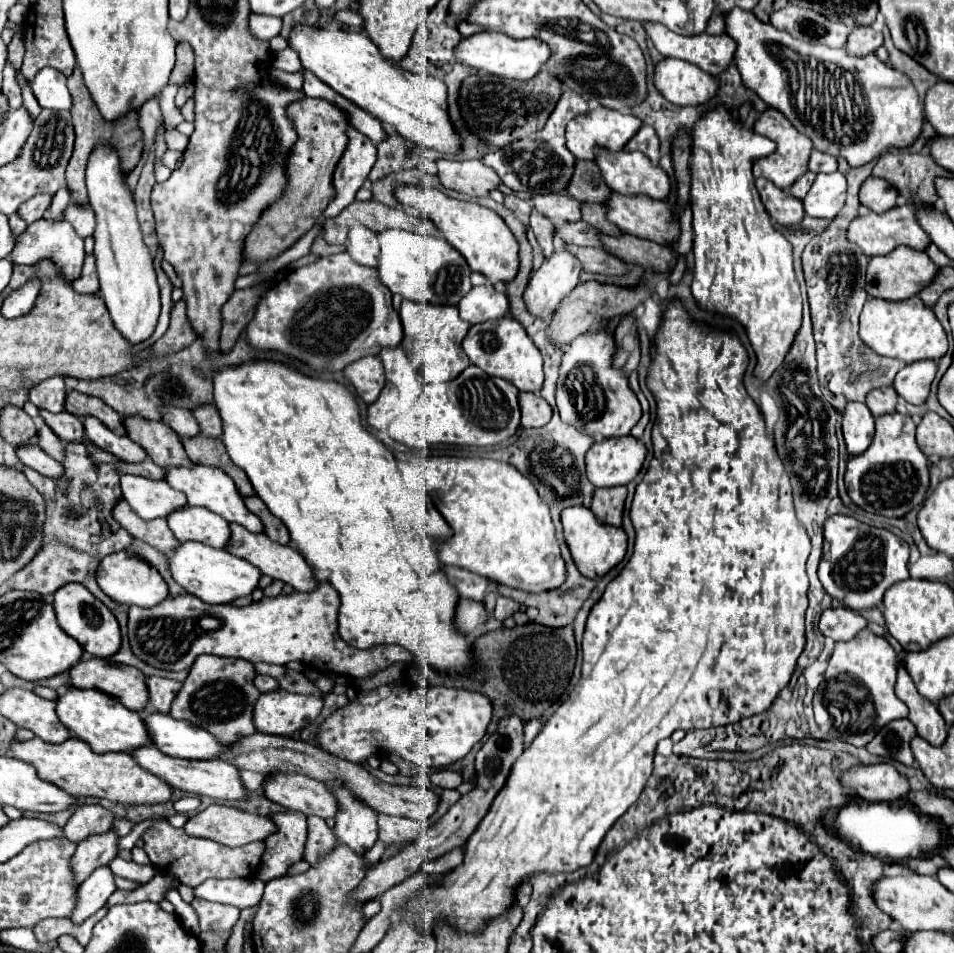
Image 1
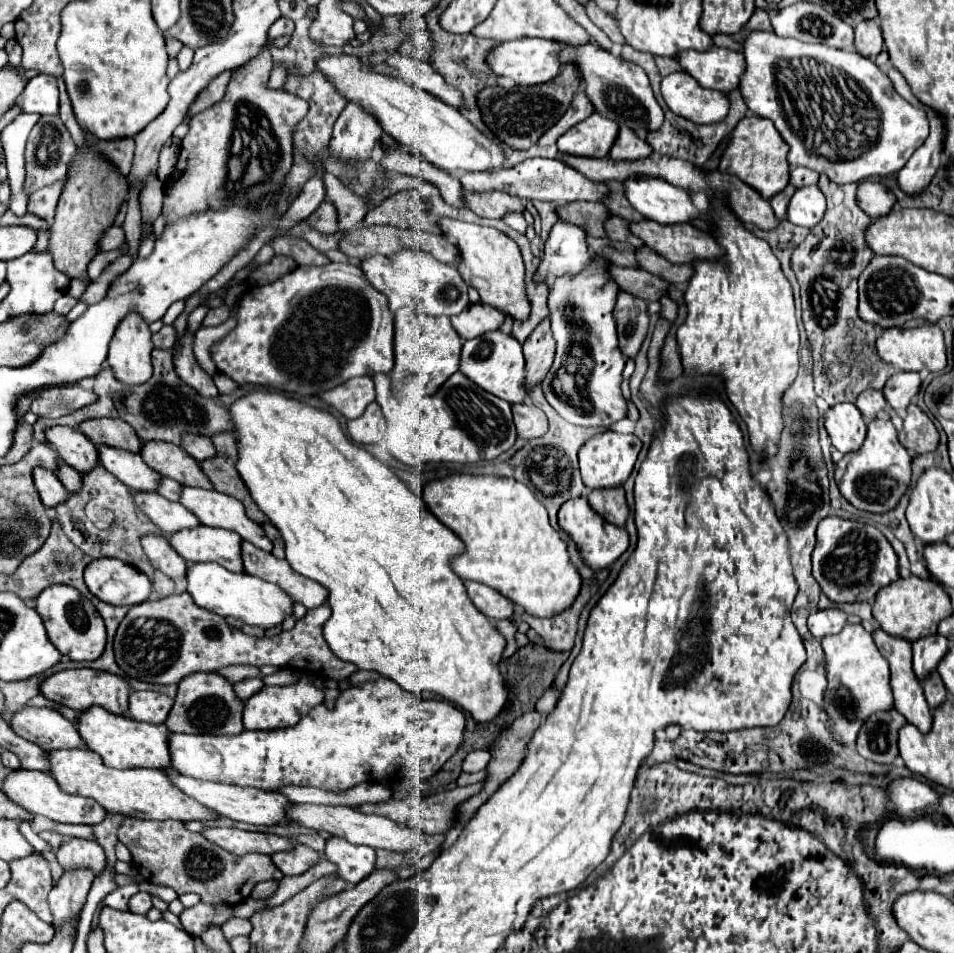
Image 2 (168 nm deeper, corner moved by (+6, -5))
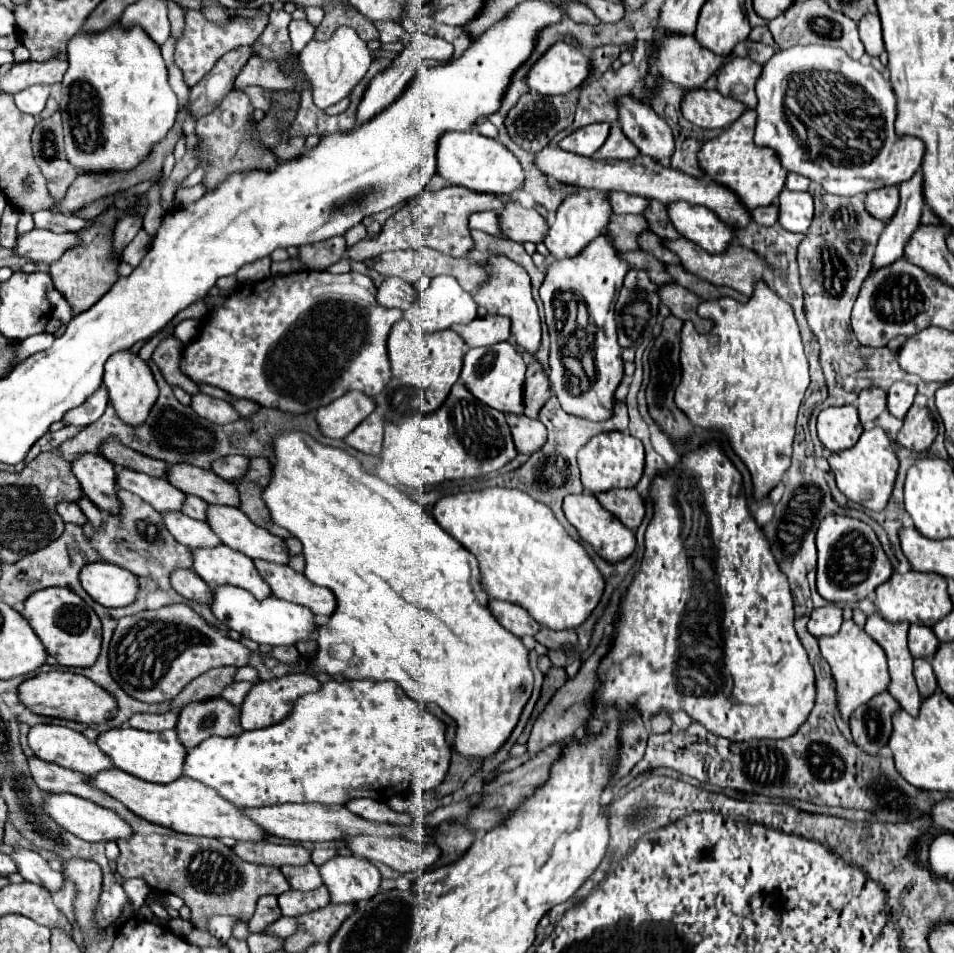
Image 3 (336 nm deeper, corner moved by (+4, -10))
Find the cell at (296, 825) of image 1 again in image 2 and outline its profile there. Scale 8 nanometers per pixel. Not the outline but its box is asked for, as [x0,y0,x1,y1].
[271,843,319,875]

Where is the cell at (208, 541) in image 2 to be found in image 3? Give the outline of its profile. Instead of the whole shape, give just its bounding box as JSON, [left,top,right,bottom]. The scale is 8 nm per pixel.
[193,544,271,598]

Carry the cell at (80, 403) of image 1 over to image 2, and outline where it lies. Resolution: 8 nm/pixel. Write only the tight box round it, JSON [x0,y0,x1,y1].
[79,419,143,453]

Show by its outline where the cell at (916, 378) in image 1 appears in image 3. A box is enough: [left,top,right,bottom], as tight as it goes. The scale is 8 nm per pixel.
[887,382,917,418]

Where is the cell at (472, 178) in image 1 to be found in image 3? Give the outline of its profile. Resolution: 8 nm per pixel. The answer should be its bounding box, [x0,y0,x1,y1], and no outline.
[499,202,547,242]

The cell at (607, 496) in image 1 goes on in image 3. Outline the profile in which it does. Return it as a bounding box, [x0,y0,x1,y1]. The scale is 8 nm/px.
[595,488,645,530]

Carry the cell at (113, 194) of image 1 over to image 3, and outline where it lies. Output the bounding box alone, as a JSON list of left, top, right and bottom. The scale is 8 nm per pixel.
[105,350,159,426]

